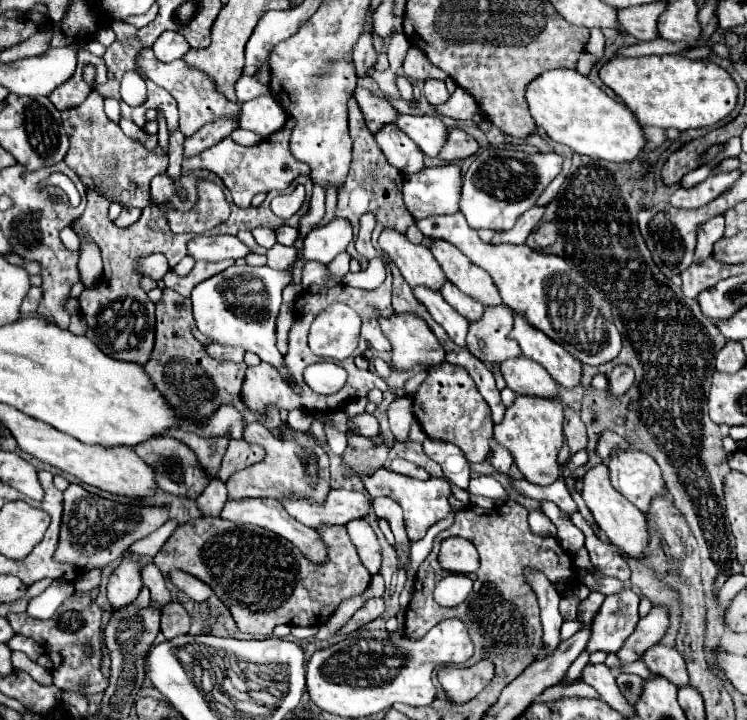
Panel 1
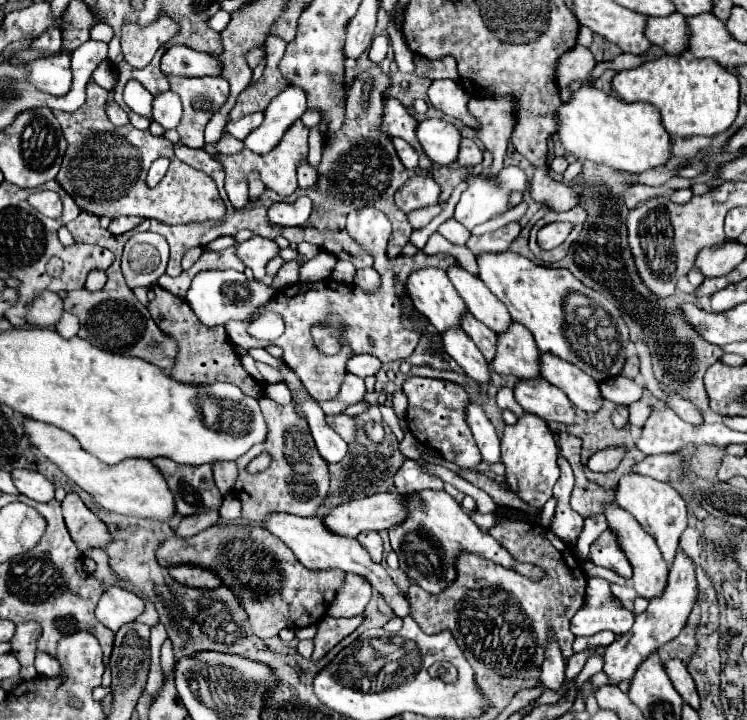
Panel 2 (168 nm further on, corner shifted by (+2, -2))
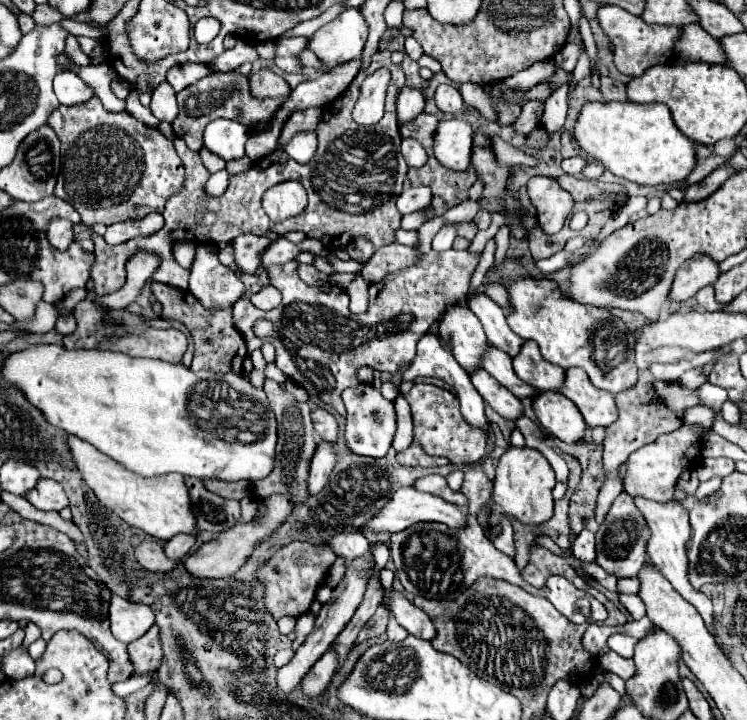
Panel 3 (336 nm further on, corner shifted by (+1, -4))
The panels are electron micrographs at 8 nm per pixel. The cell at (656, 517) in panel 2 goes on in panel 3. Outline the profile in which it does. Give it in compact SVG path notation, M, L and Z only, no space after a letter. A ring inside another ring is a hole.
M635 498L635 504L637 508L641 510L643 518L647 520L647 526L651 530L651 540L647 544L647 554L649 554L649 560L657 566L657 570L671 582L671 586L689 602L697 608L697 612L701 614L707 630L717 638L715 634L715 626L713 626L713 606L711 606L711 600L695 590L689 582L689 560L687 560L687 540L689 540L689 512L683 504L679 502L667 502L667 504L659 504L659 502L651 502L651 500L645 500L645 498Z

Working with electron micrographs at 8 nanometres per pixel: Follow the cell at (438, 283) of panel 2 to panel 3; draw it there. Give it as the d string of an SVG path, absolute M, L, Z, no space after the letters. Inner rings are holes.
M459 304L449 306L439 320L439 332L467 374L483 368L481 360L489 348L489 342L485 338L481 322L469 308L463 308Z

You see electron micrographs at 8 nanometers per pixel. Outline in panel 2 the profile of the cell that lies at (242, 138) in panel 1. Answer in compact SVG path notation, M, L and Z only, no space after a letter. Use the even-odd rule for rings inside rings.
M288 86L284 92L272 98L272 102L268 104L264 124L244 138L244 146L256 154L270 152L282 140L290 124L296 122L304 112L306 94L300 88Z

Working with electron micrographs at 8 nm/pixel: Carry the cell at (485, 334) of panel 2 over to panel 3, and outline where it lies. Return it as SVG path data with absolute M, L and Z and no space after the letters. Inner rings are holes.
M489 346L489 350L485 352L485 360L483 360L483 368L507 390L511 390L517 398L533 398L537 394L537 390L533 386L527 386L525 382L521 382L517 378L517 374L513 372L513 364L511 364L511 356L505 354L503 350Z

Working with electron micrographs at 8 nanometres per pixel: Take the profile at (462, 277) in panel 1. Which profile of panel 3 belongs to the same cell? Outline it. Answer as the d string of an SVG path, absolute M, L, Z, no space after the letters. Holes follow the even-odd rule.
M473 294L473 296L469 296L469 308L481 320L487 340L493 346L497 346L499 350L507 352L511 358L517 356L517 352L521 350L523 340L517 334L513 334L513 330L507 326L503 308L497 306L485 294Z

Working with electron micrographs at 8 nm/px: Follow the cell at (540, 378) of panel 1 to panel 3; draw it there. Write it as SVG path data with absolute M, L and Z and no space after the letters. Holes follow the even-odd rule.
M541 392L533 398L533 412L539 424L555 438L575 444L583 440L587 424L579 408L561 392Z

